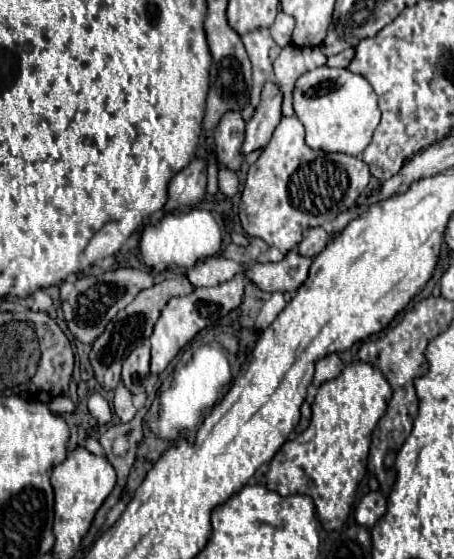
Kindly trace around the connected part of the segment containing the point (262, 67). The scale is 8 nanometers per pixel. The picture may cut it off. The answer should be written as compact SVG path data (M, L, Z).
M256 29L248 35L242 37L242 43L246 47L246 53L252 61L252 77L254 77L254 83L252 83L252 97L250 97L250 103L252 107L258 107L260 103L260 91L264 87L266 81L270 81L270 77L274 77L272 73L272 63L274 59L278 57L278 53L282 51L276 41L270 37L270 31L268 29Z

